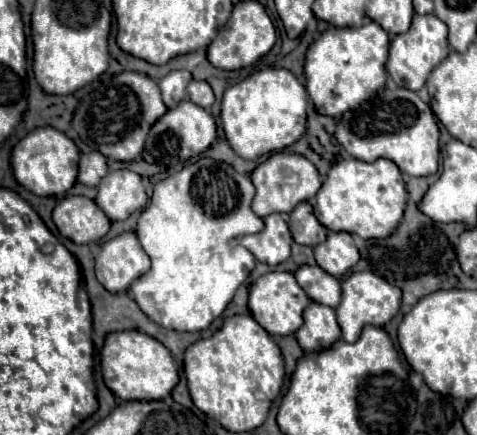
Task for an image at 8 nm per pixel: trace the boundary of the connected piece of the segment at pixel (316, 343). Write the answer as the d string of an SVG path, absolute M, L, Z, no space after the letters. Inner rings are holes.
M312 302L304 310L304 324L296 332L296 340L304 352L318 352L330 348L340 338L340 326L330 306Z

